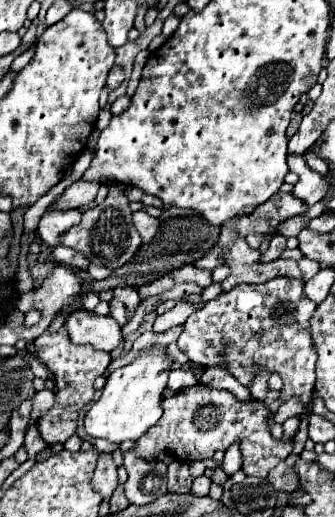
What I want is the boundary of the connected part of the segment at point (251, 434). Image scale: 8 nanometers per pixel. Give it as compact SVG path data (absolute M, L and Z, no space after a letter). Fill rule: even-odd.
M186 388L172 398L162 402L164 414L162 418L138 440L136 448L132 450L136 456L152 458L158 450L167 450L180 462L189 463L195 460L212 458L216 450L224 450L236 440L242 440L242 470L246 476L266 478L268 472L292 452L292 440L276 440L268 430L268 410L264 402L250 400L242 404L234 398L228 390L214 390L214 388Z

